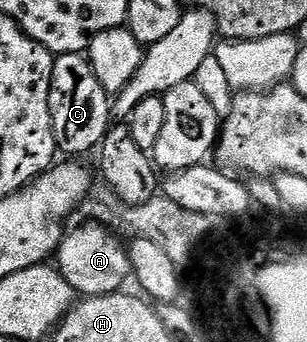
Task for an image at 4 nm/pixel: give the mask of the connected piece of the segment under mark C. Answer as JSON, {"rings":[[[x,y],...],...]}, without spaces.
{"rings":[[[61,52],[52,62],[50,82],[50,118],[57,149],[65,157],[78,158],[82,152],[99,149],[113,119],[110,93],[94,74],[87,55]]]}

